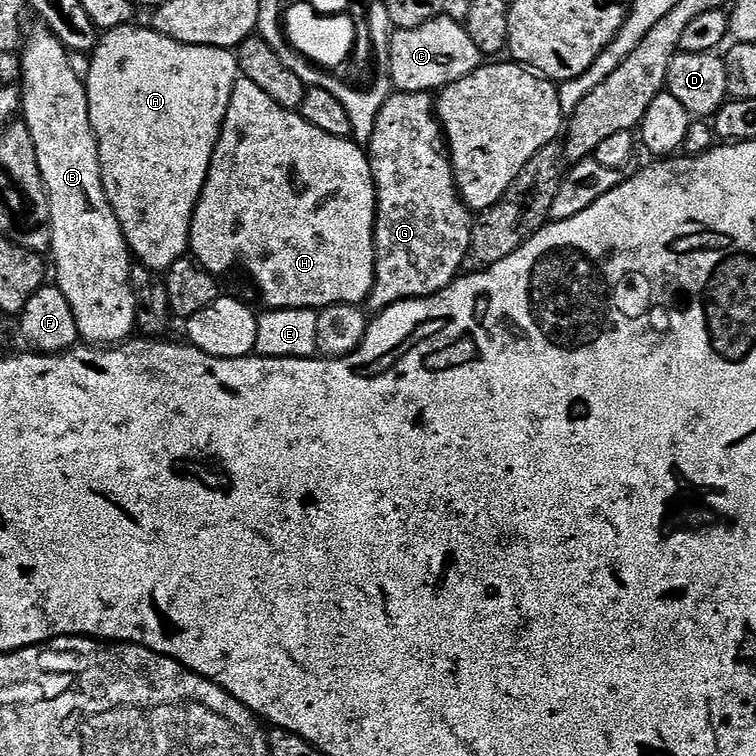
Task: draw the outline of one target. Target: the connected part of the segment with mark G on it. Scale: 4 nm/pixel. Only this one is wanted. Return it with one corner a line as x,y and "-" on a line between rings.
393,91
378,110
376,129
366,142
366,151
376,183
376,281
368,304
377,312
403,300
432,296
451,284
464,267
474,216
456,189
444,130
429,93

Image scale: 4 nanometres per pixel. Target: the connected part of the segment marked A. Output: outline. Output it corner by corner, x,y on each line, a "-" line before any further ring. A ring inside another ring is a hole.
125,26
115,28
103,33
96,41
96,49
91,52
90,74
86,81
88,90
88,109
90,110
90,122
98,142
98,154
100,155
100,173
106,190
106,198
122,226
122,234
126,238
131,255
139,263
145,264
153,272
160,274
174,262
185,259
189,255
188,239
190,238
190,226
194,218
194,210
198,198
204,189
204,183
210,170
212,155
216,149
216,143
220,137
220,131
226,118
226,110
230,106
232,91
240,76
240,63
236,60
235,51
214,46
198,46
197,44
183,44
166,34
157,32
155,27
136,28
137,26

